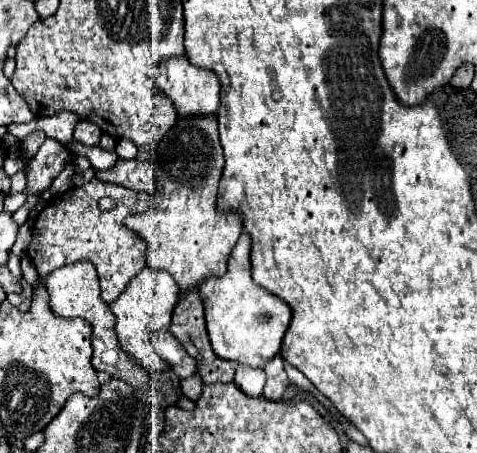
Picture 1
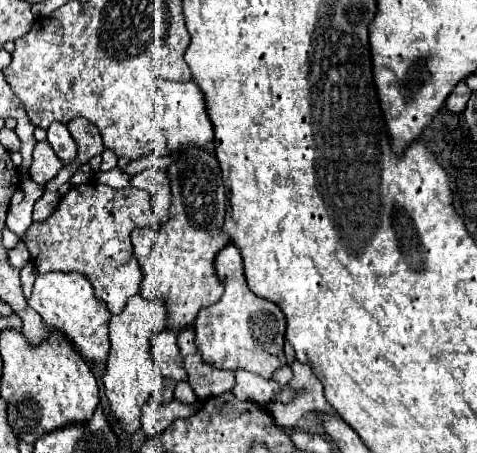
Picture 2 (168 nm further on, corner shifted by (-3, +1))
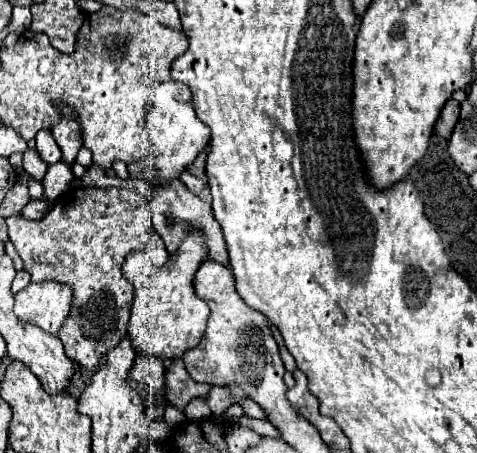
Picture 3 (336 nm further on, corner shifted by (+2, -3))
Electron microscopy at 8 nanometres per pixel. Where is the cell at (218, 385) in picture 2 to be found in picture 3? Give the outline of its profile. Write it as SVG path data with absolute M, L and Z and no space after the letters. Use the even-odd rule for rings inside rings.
M172 360L166 364L166 380L164 382L166 382L166 386L164 386L166 402L174 404L180 410L184 410L192 398L208 396L208 390L210 390L208 384L198 384L198 382L190 380L182 360Z

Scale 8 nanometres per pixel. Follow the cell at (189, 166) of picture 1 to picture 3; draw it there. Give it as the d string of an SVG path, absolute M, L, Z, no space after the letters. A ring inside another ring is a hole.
M194 230L188 234L188 238L184 238L178 252L172 254L164 266L154 268L152 272L146 272L144 252L132 252L126 256L122 272L124 278L134 286L134 304L128 324L128 336L136 354L160 360L176 360L182 358L184 352L200 344L210 316L210 308L194 294L192 278L204 258L208 258L206 252L208 250L204 246L202 232Z

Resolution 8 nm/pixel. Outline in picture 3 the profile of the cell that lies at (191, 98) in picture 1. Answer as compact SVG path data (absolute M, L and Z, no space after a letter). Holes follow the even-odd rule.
M156 98L154 108L148 114L148 122L146 122L146 132L150 136L152 142L152 152L150 152L150 166L158 172L156 174L156 186L162 186L170 180L180 178L180 174L196 160L196 156L206 148L206 144L210 142L210 130L206 128L206 124L202 124L198 120L198 116L194 114L192 102L178 102L174 98Z

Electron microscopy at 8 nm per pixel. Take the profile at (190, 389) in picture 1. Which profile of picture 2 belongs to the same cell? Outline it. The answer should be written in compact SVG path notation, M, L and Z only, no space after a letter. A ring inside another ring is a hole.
M179 382L179 384L175 386L175 398L181 400L181 402L185 402L185 404L191 404L191 402L197 400L193 388L189 388L187 382Z

